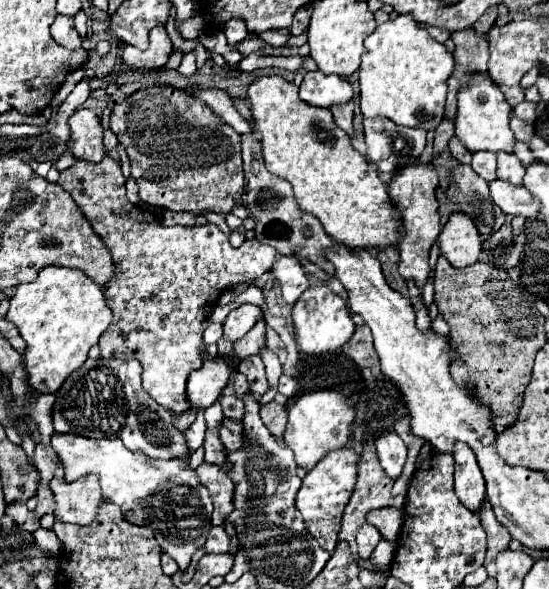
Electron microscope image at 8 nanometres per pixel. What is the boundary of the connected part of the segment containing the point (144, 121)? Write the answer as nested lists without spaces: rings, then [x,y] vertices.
[[[167,84],[139,90],[113,108],[111,130],[127,150],[131,176],[135,178],[139,186],[139,198],[145,204],[173,212],[191,212],[195,216],[201,216],[205,212],[229,214],[235,206],[241,204],[241,196],[245,192],[241,136],[233,128],[229,128],[229,124],[219,122],[221,118],[215,116],[207,104],[201,104],[201,100],[189,96],[189,92],[177,90]]]

